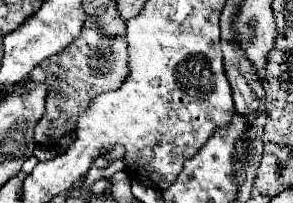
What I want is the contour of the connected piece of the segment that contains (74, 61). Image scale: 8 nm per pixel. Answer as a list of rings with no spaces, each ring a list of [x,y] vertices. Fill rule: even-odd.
[[[84,27],[80,37],[74,39],[70,47],[62,49],[56,55],[50,55],[30,73],[30,79],[44,81],[48,87],[46,111],[36,125],[36,143],[44,147],[56,147],[58,139],[64,133],[74,131],[76,119],[80,117],[82,111],[86,111],[90,99],[94,99],[94,95],[100,95],[104,91],[118,89],[122,79],[126,77],[126,71],[128,71],[126,39],[122,37],[110,39],[104,37],[98,29]]]

